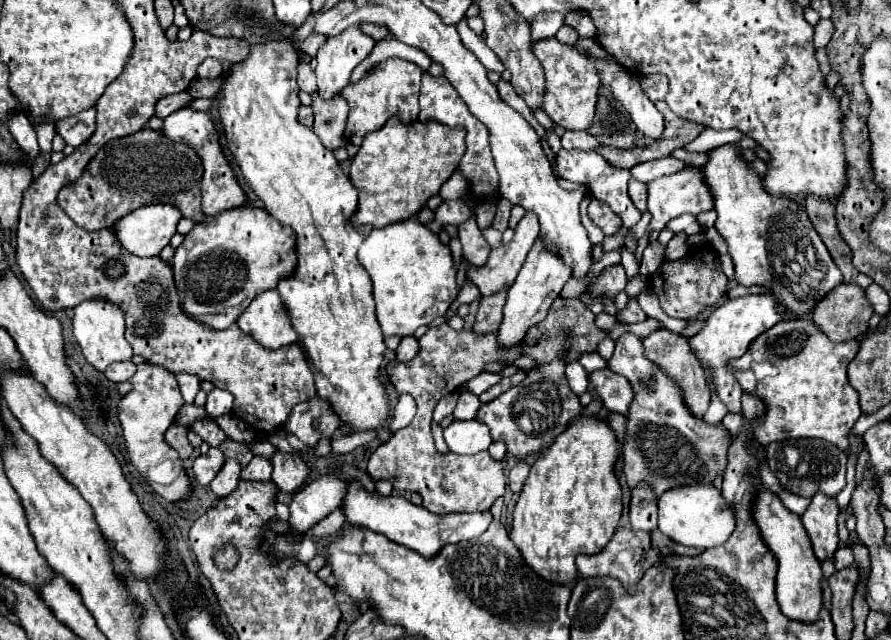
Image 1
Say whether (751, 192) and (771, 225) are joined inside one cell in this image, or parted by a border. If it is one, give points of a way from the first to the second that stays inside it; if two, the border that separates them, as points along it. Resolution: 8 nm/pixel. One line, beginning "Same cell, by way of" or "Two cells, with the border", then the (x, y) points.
Same cell, by way of (748, 216)

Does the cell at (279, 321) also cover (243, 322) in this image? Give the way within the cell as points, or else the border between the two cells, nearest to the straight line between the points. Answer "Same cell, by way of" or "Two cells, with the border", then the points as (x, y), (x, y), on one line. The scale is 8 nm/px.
Same cell, by way of (249, 317)

